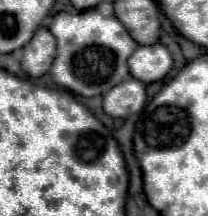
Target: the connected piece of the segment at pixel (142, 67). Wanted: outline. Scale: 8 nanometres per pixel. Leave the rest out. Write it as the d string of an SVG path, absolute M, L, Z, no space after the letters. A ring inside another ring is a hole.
M162 43L138 47L128 59L130 75L142 83L154 83L168 75L172 69L172 55Z

